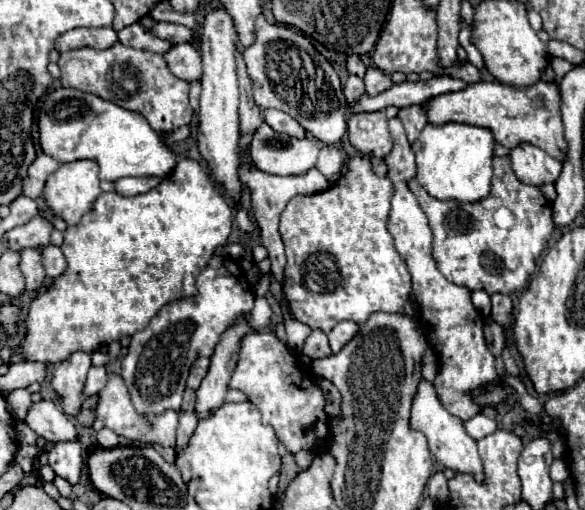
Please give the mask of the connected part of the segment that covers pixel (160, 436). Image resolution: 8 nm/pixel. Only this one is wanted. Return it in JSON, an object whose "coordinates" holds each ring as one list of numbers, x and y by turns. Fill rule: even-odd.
{"coordinates":[[108,374,108,384,104,386,104,390,100,392,100,404,96,408,96,420,94,420,94,430,102,430,102,428,110,428,112,432,116,432,118,436,124,436,128,440,140,440,146,444,162,444,162,446,174,446,176,444,176,428,178,428,178,414,174,414,172,410,160,414,160,416,138,416,130,394,126,390,124,380,118,374]]}

